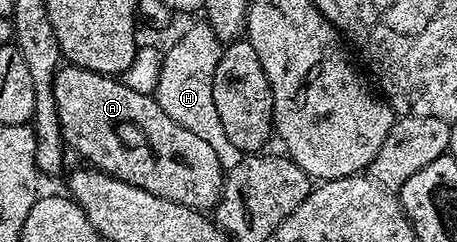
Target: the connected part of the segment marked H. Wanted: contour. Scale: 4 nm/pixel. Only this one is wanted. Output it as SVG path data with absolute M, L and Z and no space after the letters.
M205 21L191 26L164 52L162 69L153 96L175 123L180 123L181 127L200 135L209 147L213 147L224 170L229 170L242 160L243 154L233 143L229 143L220 115L213 106L213 74L220 62L222 50L222 42Z

